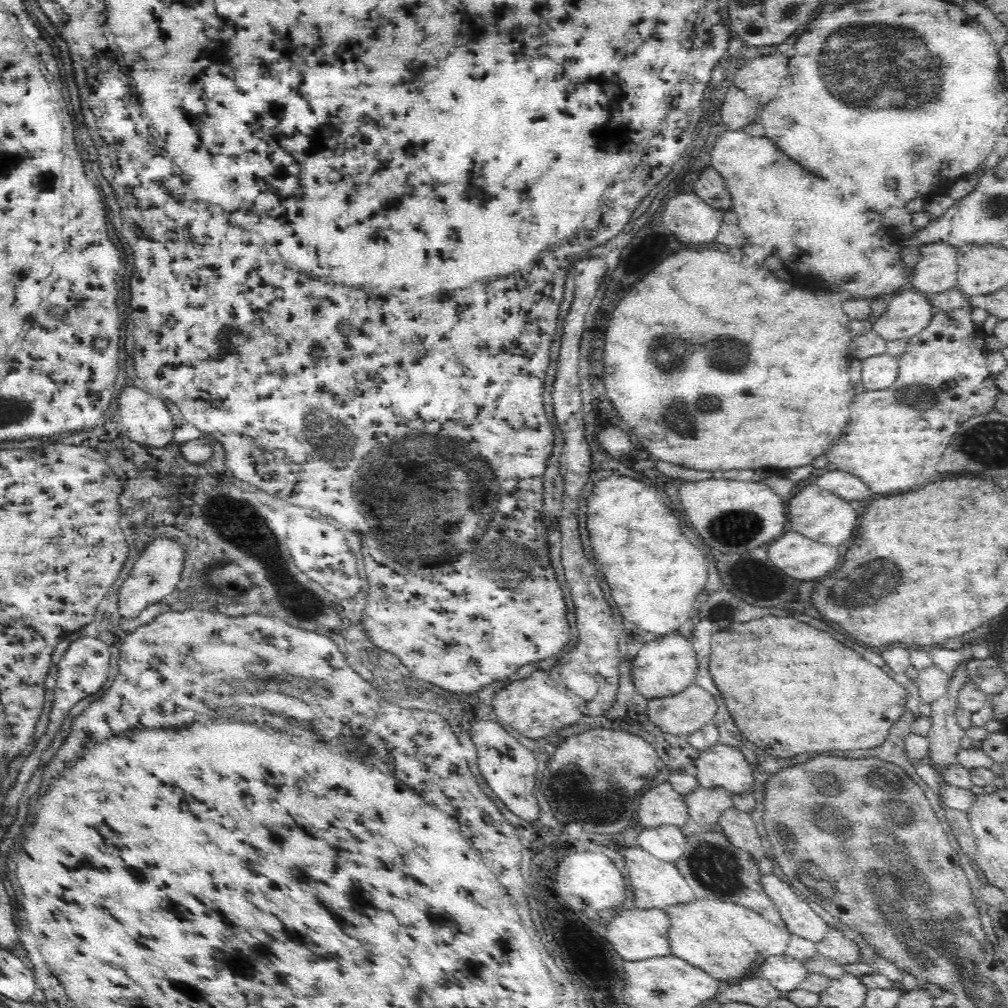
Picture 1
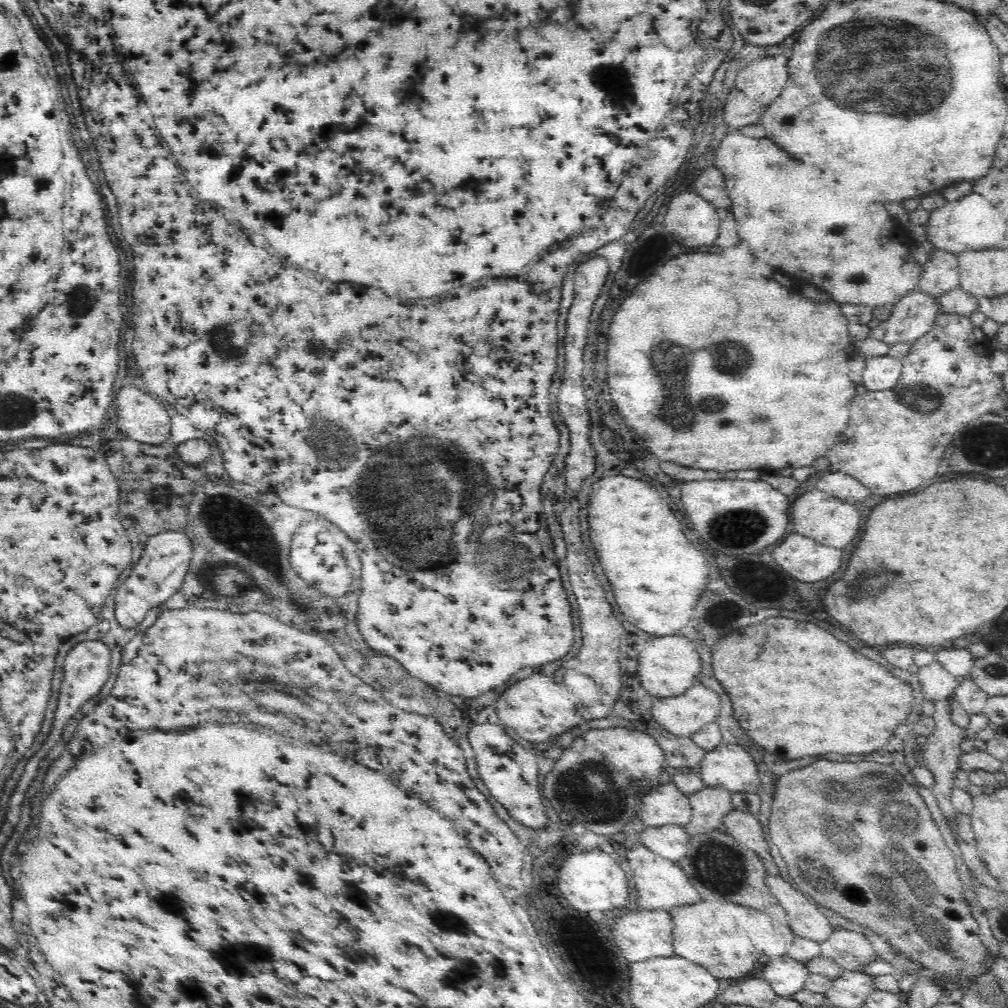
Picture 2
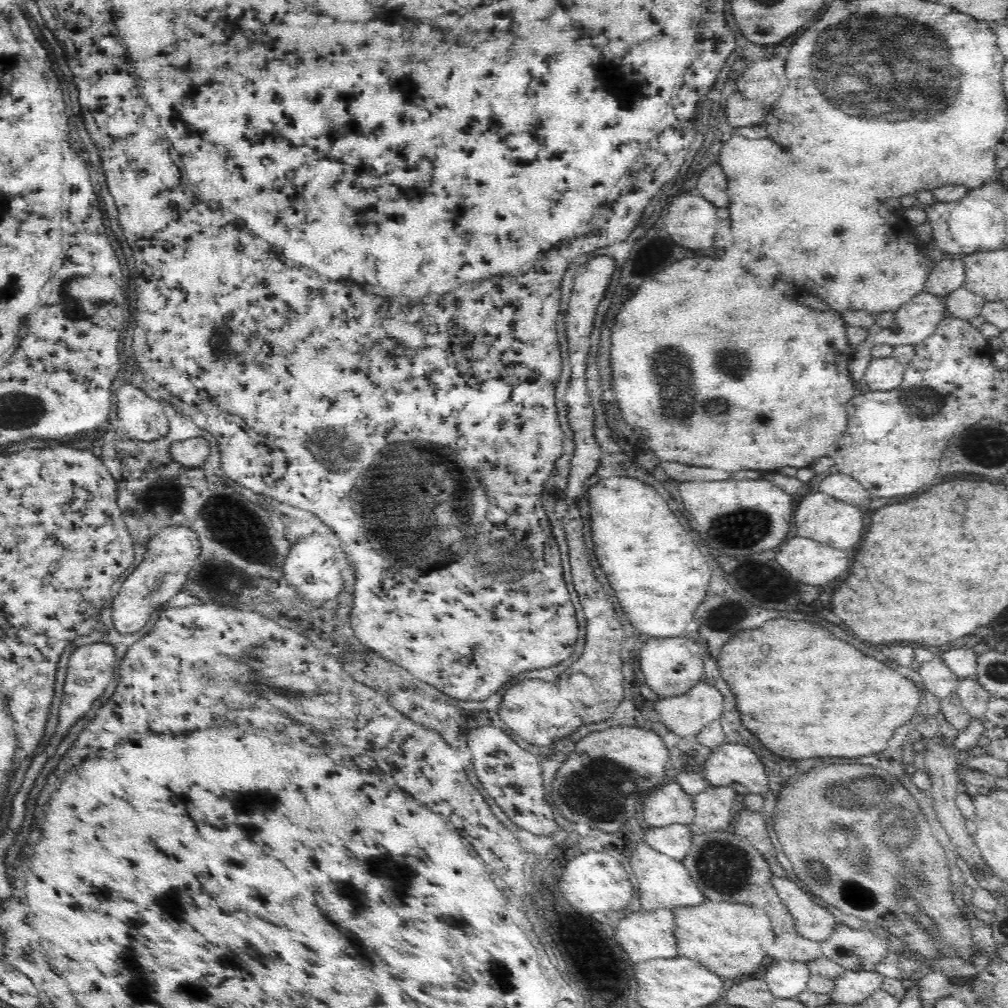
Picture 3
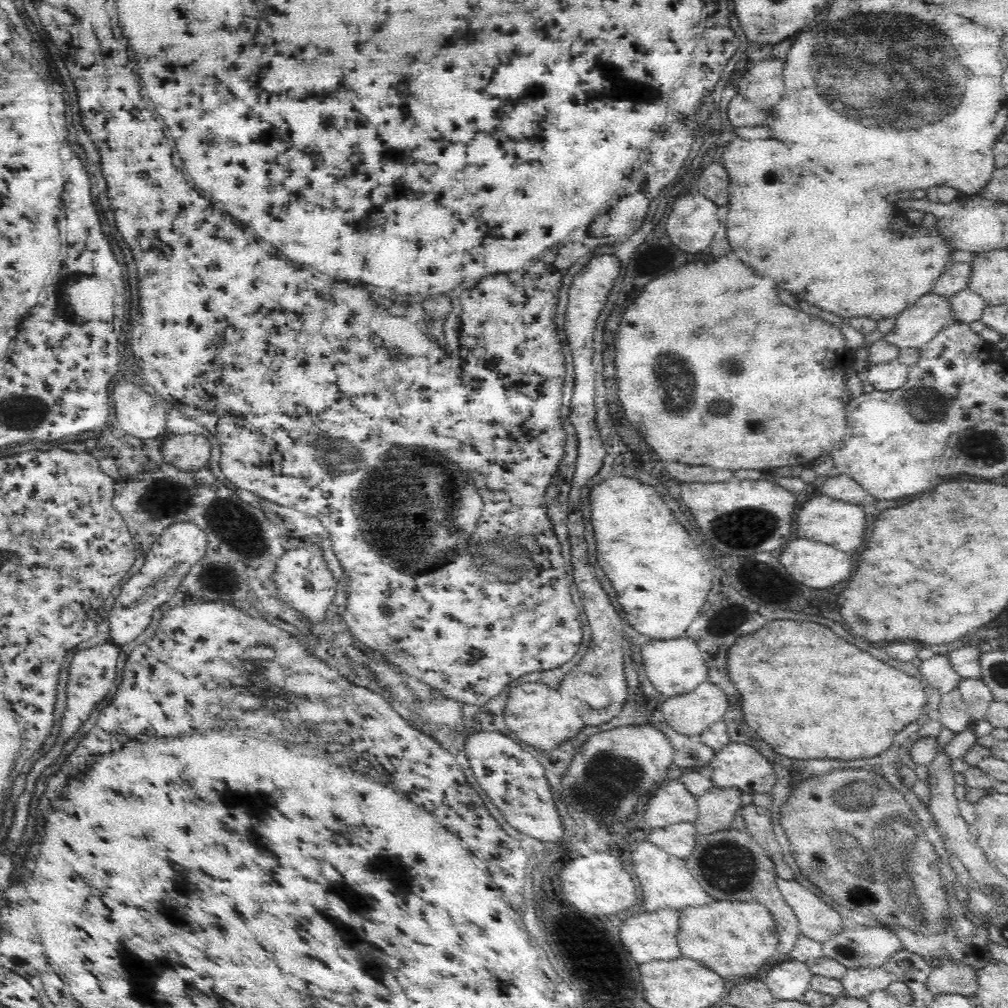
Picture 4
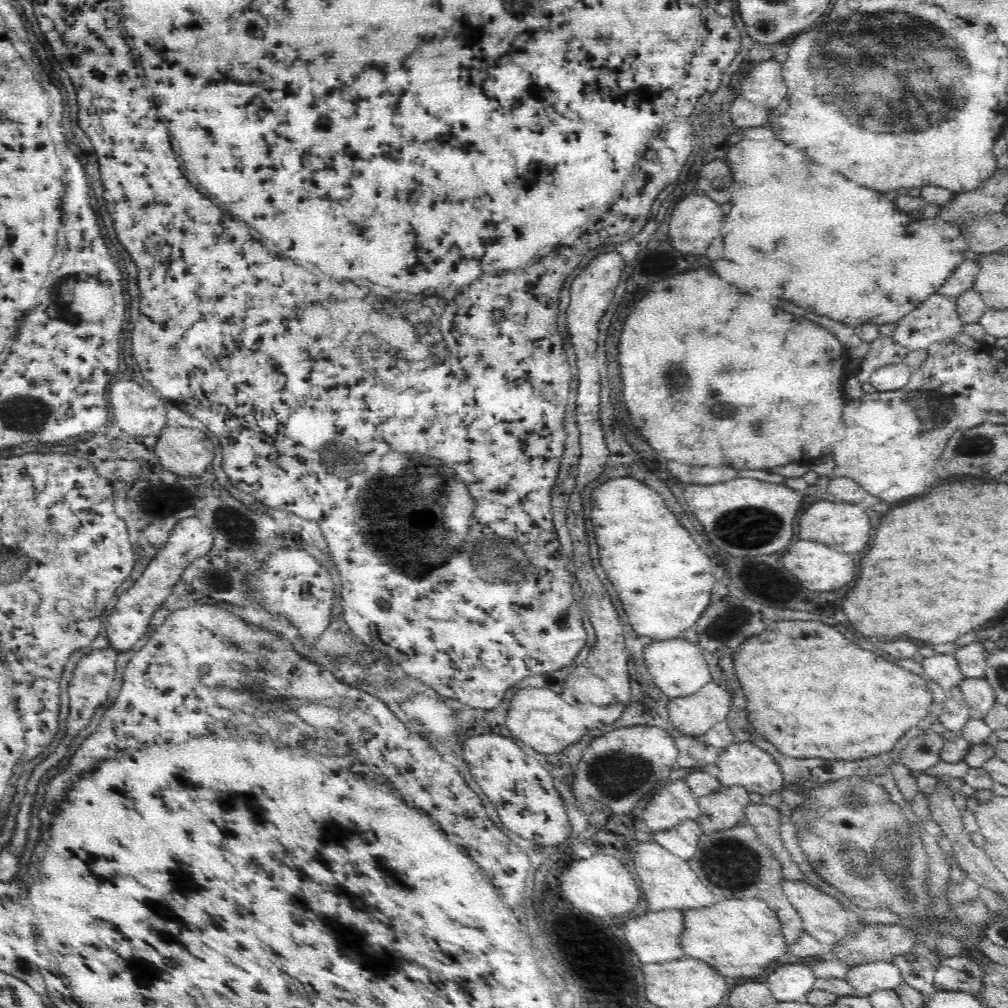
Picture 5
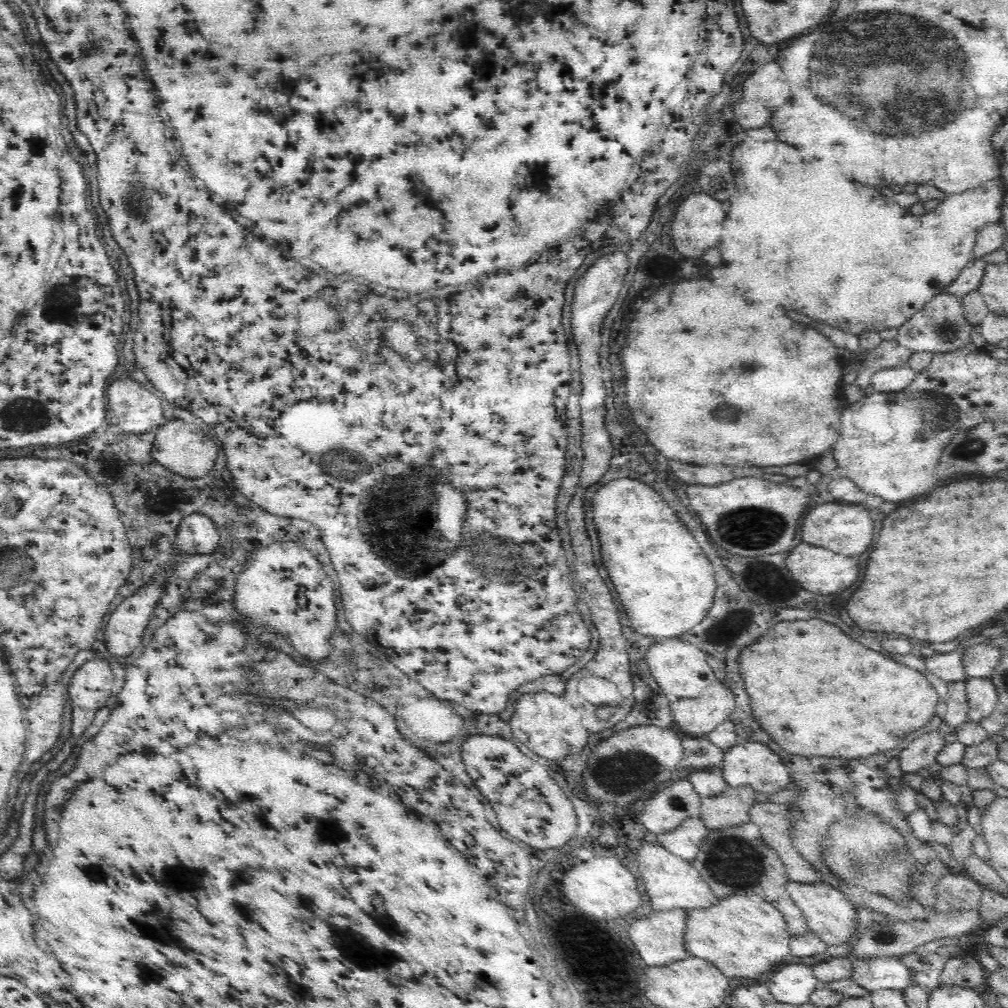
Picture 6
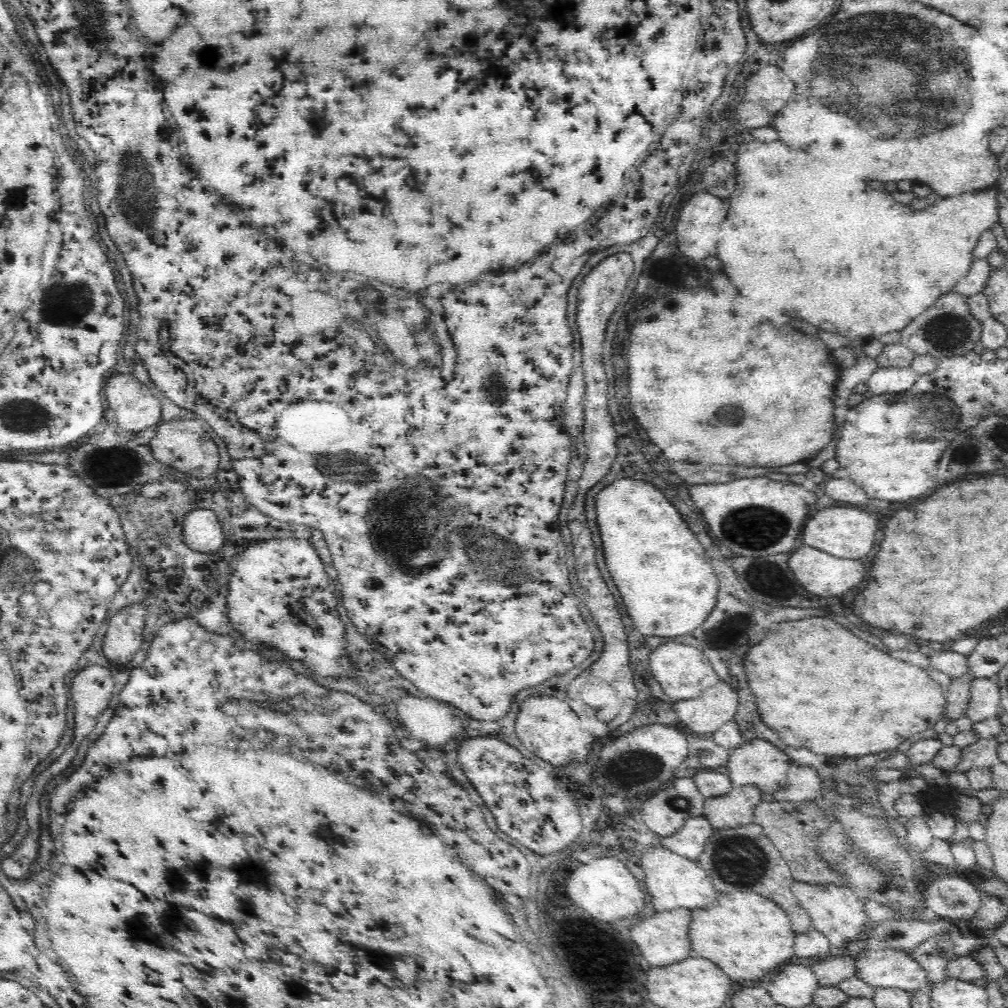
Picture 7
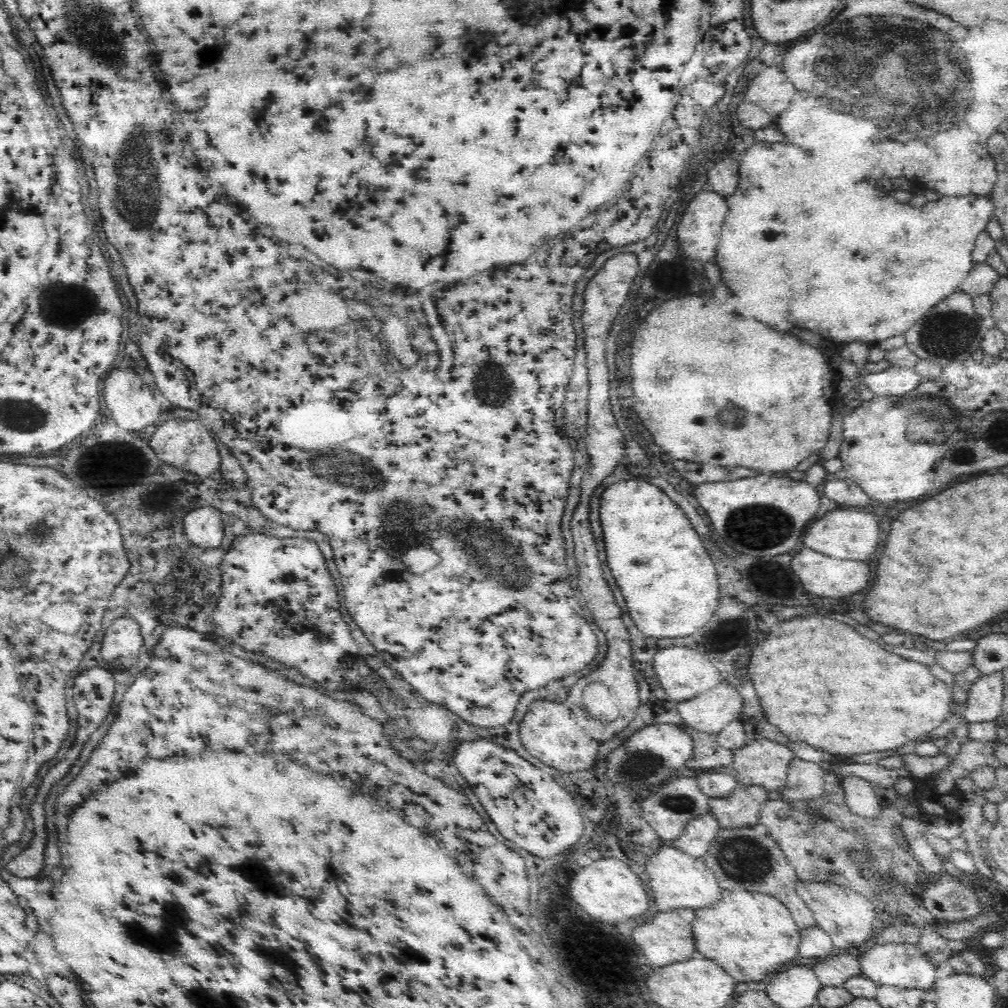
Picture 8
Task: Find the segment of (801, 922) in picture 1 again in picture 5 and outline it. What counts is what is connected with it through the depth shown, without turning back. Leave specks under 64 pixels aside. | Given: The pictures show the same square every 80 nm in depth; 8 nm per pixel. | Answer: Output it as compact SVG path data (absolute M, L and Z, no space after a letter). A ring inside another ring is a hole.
M783 879L781 887L783 893L787 896L787 900L798 911L802 919L804 933L810 934L812 938L824 943L827 947L840 942L842 938L848 936L848 918L852 914L846 908L841 908L840 900L837 897L823 894L815 886L803 880L788 881Z

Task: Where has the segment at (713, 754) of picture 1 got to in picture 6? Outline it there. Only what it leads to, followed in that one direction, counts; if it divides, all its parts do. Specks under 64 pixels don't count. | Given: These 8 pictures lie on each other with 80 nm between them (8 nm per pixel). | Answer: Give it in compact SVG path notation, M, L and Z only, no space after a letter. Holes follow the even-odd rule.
M744 741L731 746L724 753L720 764L723 781L727 787L748 785L756 792L765 792L769 796L786 789L789 785L789 772L782 764L779 756L776 756L767 746L762 743Z

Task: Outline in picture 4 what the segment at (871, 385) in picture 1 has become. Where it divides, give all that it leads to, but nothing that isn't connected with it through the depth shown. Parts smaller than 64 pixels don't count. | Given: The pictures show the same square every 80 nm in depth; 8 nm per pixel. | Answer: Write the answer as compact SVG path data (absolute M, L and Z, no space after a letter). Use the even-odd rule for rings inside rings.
M896 358L885 363L869 365L864 377L874 388L887 391L903 387L906 384L908 373L909 367Z

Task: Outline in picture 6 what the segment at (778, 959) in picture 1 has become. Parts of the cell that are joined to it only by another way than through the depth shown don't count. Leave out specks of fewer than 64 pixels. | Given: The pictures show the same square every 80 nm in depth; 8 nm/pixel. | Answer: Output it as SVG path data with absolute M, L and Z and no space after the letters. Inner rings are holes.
M788 963L772 974L767 987L780 1004L802 1006L809 1003L810 993L819 984L809 966Z

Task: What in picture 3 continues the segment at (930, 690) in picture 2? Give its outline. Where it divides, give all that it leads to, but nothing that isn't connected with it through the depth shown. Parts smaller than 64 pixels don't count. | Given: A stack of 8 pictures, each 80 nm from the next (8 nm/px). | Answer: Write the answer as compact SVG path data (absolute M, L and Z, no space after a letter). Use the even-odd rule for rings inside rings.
M941 657L921 664L918 673L922 677L921 689L934 694L939 700L954 693L960 681L947 664L942 662Z

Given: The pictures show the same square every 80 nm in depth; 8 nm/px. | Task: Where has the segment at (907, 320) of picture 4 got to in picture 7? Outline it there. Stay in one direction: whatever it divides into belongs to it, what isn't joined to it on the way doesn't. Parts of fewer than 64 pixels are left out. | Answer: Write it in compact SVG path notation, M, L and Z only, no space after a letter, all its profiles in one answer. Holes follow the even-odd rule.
M953 290L934 301L928 310L922 311L912 322L902 327L899 342L911 348L916 355L929 354L937 359L959 355L972 350L981 340L981 322L970 314L967 296Z

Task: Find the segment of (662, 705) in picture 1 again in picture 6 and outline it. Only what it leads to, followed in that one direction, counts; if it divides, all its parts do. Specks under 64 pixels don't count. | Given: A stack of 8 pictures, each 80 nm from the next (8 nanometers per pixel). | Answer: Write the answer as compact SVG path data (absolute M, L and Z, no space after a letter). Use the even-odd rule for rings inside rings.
M720 681L709 684L696 698L670 700L676 726L694 737L706 736L721 722L731 718L735 696Z

